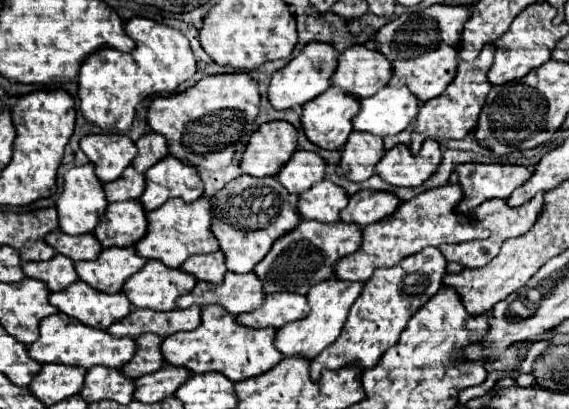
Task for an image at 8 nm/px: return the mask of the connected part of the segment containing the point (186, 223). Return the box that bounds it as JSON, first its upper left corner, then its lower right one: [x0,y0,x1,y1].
[135,196,219,268]

